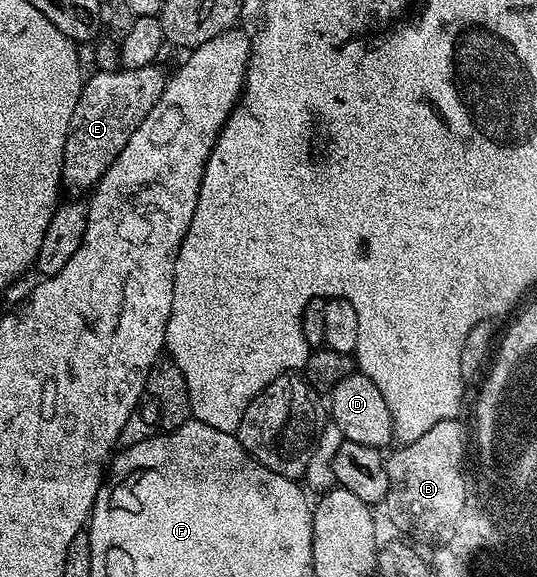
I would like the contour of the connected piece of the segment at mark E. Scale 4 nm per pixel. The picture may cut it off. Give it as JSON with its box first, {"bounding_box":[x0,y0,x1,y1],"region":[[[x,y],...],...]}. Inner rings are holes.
{"bounding_box":[62,65,168,192],"region":[[[155,65],[144,69],[98,71],[83,82],[62,158],[62,186],[67,192],[89,192],[97,187],[120,149],[128,145],[128,137],[140,129],[140,121],[144,121],[144,117],[152,113],[152,105],[160,101],[160,93],[168,82],[167,72],[160,68]]]}

